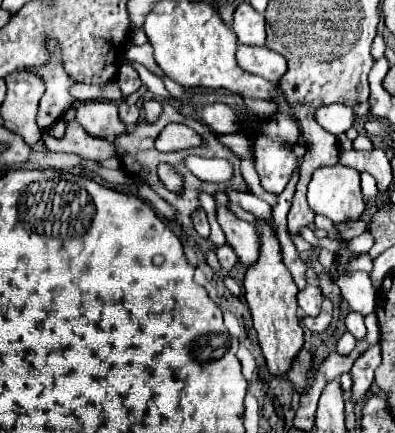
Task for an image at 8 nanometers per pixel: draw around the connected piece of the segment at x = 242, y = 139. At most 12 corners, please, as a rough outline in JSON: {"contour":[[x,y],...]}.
{"contour":[[243,130],[217,134],[241,158],[253,159],[253,140]]}

